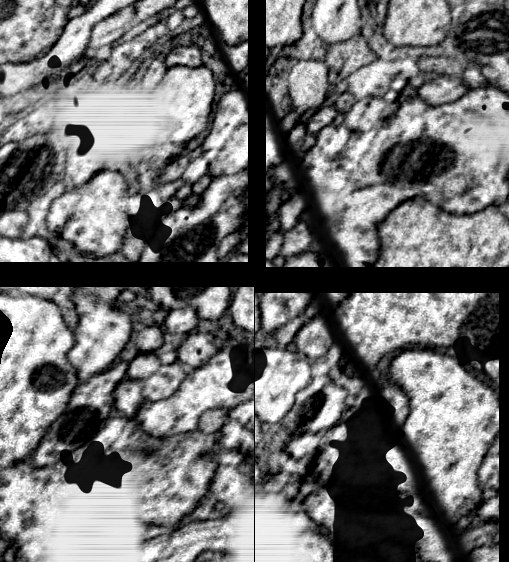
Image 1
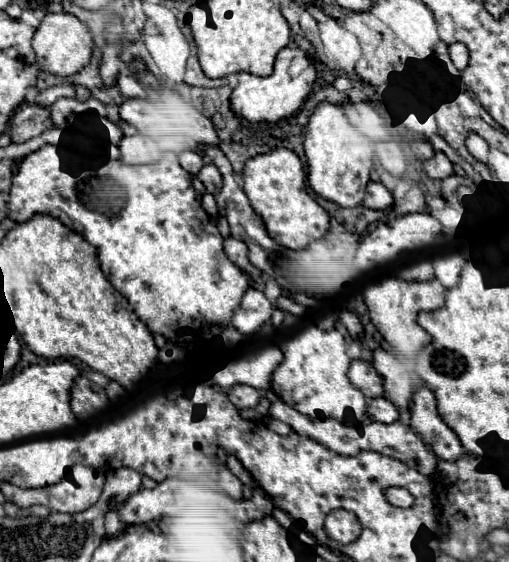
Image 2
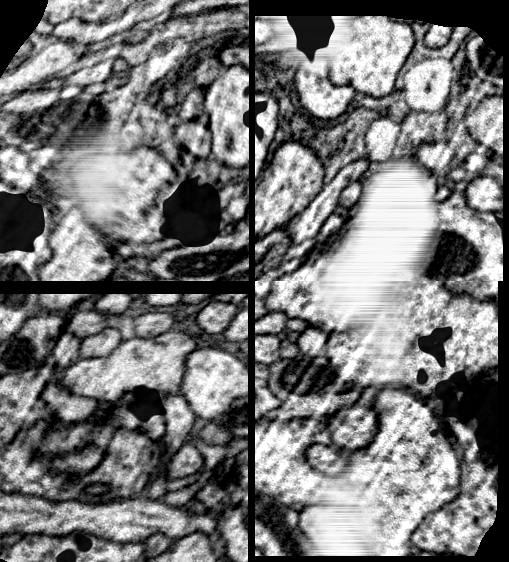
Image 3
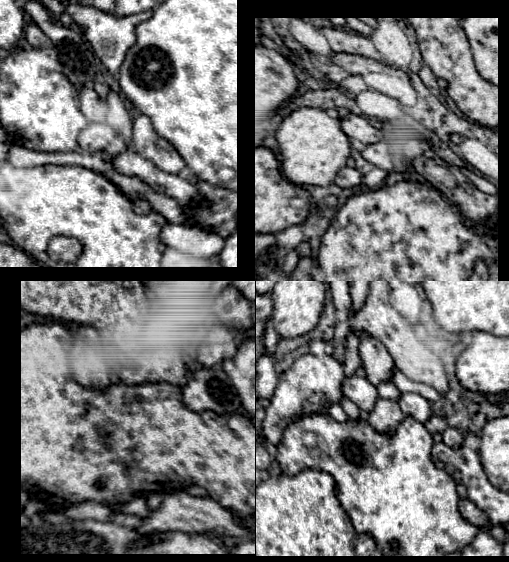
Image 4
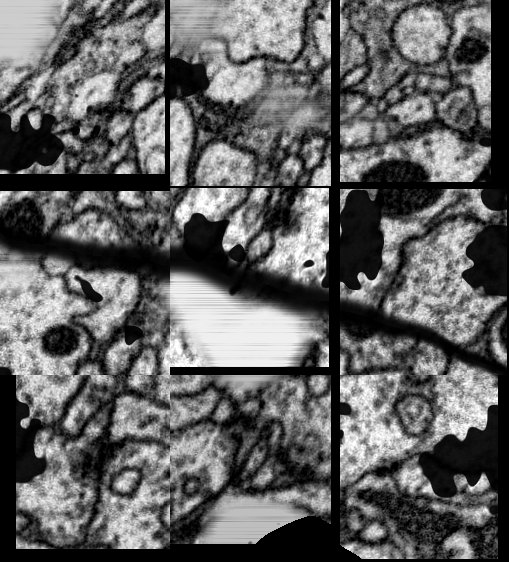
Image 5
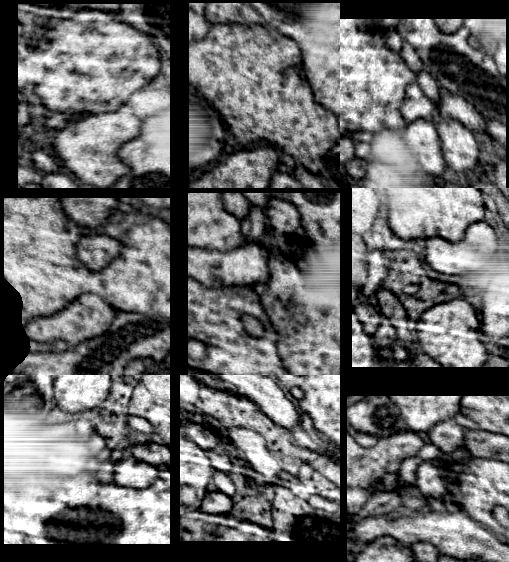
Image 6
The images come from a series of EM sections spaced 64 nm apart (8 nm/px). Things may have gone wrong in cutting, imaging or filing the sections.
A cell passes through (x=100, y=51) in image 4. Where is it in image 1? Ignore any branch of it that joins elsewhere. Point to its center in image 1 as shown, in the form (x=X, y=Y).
(x=102, y=331)

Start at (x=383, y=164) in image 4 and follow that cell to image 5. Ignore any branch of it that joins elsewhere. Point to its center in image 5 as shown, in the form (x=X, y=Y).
(x=120, y=123)

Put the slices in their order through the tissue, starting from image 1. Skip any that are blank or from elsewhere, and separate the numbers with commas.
1, 3, 6, 5, 2, 4

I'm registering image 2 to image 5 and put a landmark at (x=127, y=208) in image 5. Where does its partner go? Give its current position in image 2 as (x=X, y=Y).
(x=384, y=207)

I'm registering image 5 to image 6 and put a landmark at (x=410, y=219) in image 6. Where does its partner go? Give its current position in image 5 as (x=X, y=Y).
(x=279, y=38)

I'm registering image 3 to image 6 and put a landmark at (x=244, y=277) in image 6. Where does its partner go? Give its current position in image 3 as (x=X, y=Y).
(x=53, y=408)

